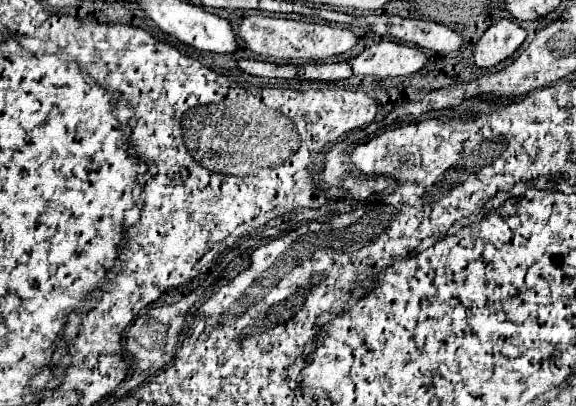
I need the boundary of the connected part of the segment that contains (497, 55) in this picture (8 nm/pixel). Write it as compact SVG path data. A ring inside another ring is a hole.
M497 20L477 42L475 46L475 64L481 68L491 68L503 60L507 60L527 38L527 32L511 22L511 20Z

